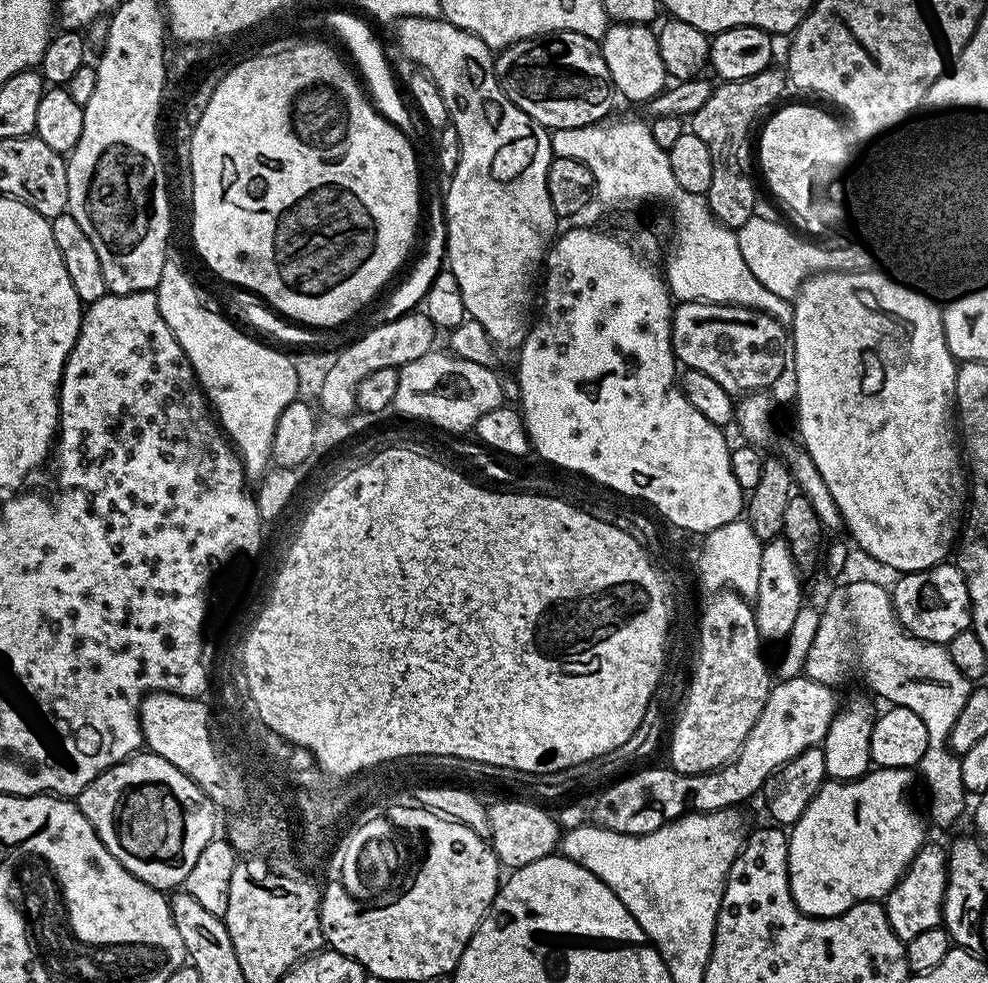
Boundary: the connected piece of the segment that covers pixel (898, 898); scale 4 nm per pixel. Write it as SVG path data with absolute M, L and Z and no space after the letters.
M926 842L914 854L904 876L888 891L882 903L884 913L900 940L907 941L926 930L941 927L944 918L944 899L948 885L948 853L942 847Z

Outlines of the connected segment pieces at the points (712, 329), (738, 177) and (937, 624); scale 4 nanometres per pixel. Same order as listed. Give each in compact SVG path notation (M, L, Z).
M680 302L672 310L672 353L685 369L702 370L714 378L722 390L733 394L747 394L771 389L771 384L783 374L790 360L790 336L786 329L770 314L756 308L737 304L711 304L710 302Z
M770 66L750 78L717 83L712 89L710 99L702 105L702 110L698 110L690 118L690 131L698 134L702 142L706 142L714 158L714 182L710 182L710 190L706 193L708 205L714 218L718 218L718 222L733 230L743 226L758 212L756 180L752 177L751 170L744 165L743 152L748 139L751 136L753 139L754 129L757 127L756 116L763 117L777 103L775 100L783 94L784 84L786 88L785 69L776 67Z
M955 563L936 564L921 572L906 572L899 577L896 585L891 585L892 605L898 622L914 638L925 640L928 644L947 645L954 634L969 631L972 626L972 603L968 593L968 577L956 567Z

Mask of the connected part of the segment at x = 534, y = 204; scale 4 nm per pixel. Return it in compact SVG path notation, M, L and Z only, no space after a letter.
M430 16L403 17L395 25L395 28L396 40L400 43L400 48L404 51L405 58L413 60L420 67L417 69L421 73L428 75L434 82L434 86L438 86L438 94L442 94L442 98L446 102L446 110L448 111L451 127L456 129L456 138L460 142L458 159L454 164L456 173L453 174L452 181L448 184L448 193L445 194L444 200L442 200L443 215L447 223L447 271L452 272L454 278L458 278L458 286L462 290L465 313L471 319L482 322L482 330L486 330L486 334L492 339L493 345L501 353L515 353L524 345L524 340L528 337L530 327L528 315L532 312L532 287L535 284L537 287L538 277L541 275L542 265L545 263L548 249L552 247L552 241L558 232L558 227L556 228L558 218L554 214L554 206L550 206L550 190L546 190L546 170L550 170L550 162L553 158L552 137L549 129L542 127L537 120L530 118L530 114L526 114L521 108L514 106L514 102L510 102L510 98L506 98L506 94L501 90L500 83L496 77L496 61L493 49L488 48L486 42L482 42L482 38L478 38L472 32L467 32L458 26L454 26L449 20Z

